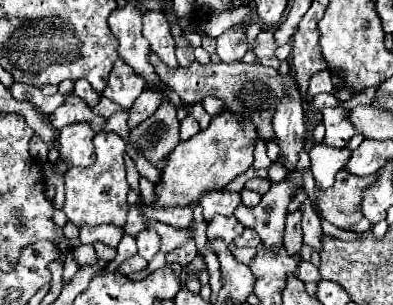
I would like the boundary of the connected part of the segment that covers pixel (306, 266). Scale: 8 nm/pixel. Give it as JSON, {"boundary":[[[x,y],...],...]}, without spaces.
{"boundary":[[[301,261],[297,273],[295,273],[303,283],[319,283],[321,281],[321,275],[317,271],[317,267],[313,263],[307,263],[307,261]]]}

